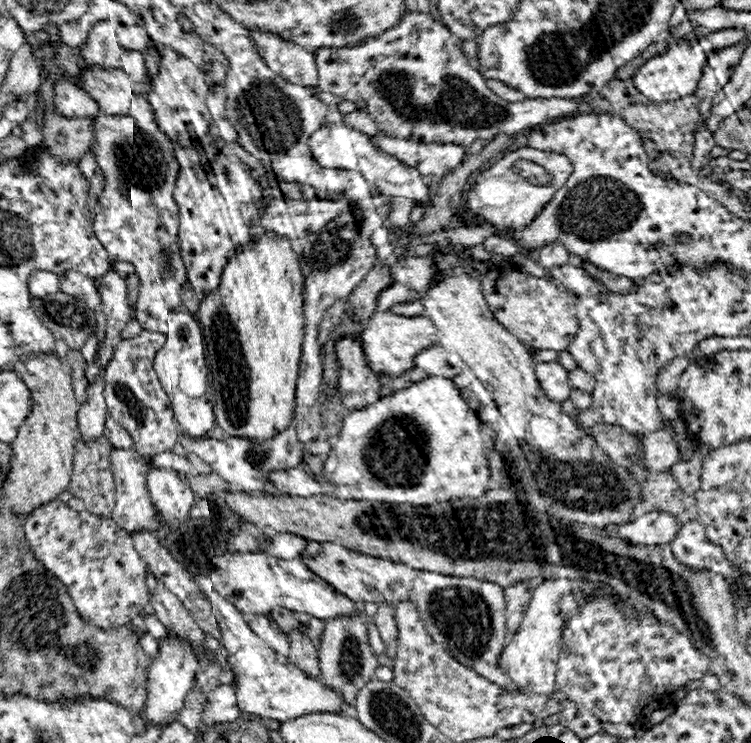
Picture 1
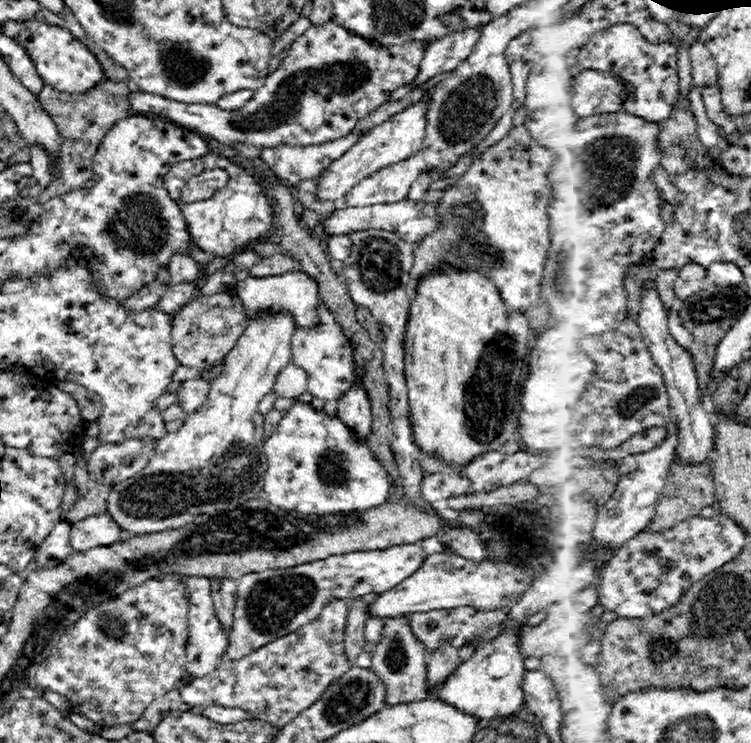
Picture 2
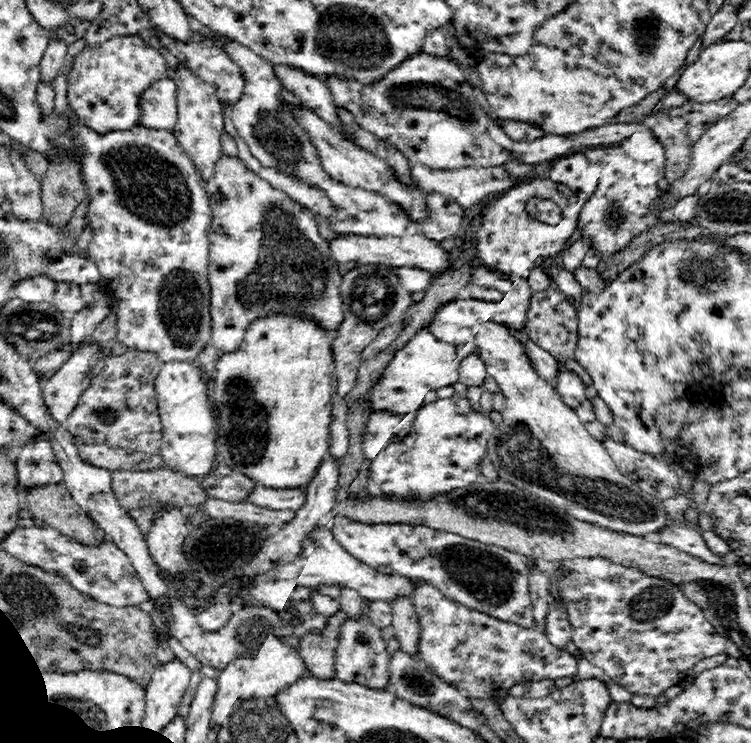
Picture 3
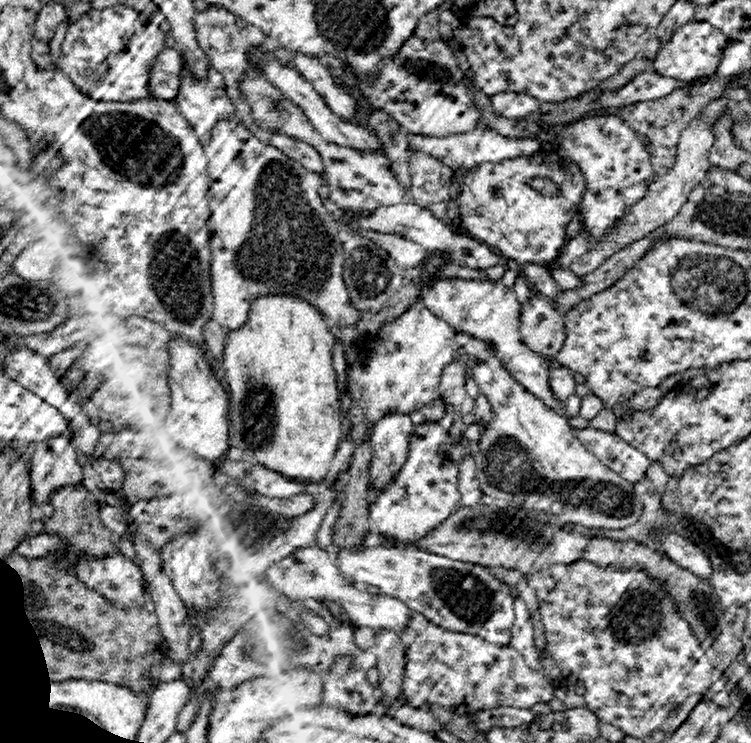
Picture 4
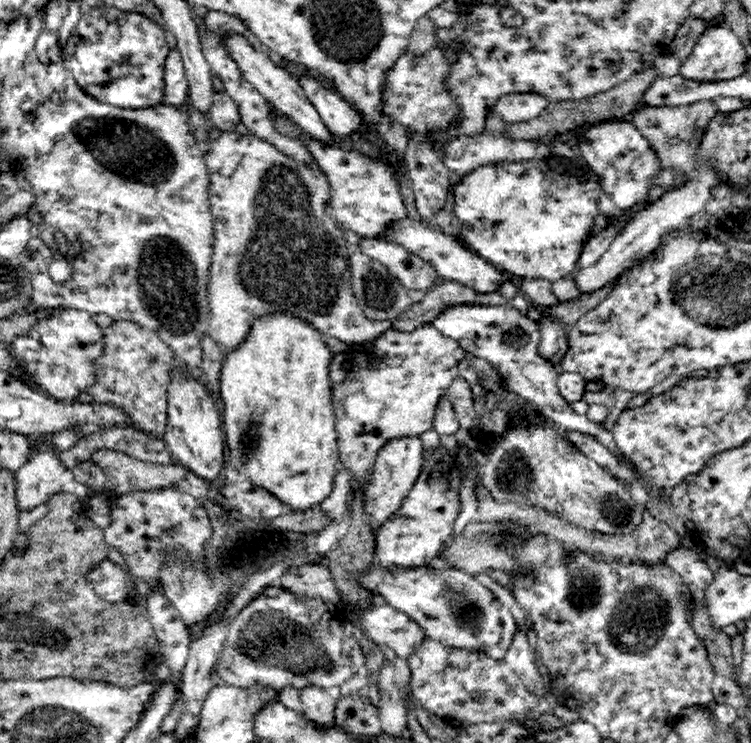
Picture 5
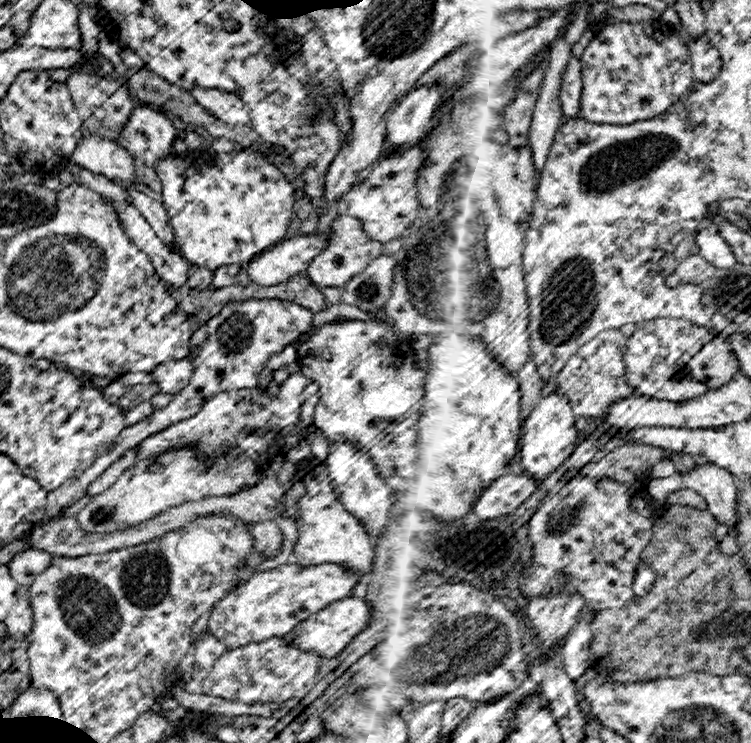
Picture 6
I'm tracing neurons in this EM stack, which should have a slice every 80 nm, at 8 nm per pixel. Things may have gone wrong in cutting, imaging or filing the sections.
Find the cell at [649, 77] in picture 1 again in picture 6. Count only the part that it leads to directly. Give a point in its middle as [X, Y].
[55, 24]

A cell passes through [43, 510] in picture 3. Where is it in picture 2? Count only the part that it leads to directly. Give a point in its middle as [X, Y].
[688, 489]

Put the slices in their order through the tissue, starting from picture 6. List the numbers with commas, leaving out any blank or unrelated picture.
6, 5, 4, 3, 2, 1

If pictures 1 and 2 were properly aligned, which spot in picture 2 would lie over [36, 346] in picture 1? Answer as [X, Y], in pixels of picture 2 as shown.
[744, 345]

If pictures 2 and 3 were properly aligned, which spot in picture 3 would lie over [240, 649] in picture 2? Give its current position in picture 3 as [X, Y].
[523, 625]

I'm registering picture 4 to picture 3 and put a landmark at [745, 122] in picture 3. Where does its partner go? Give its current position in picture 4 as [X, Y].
[722, 111]

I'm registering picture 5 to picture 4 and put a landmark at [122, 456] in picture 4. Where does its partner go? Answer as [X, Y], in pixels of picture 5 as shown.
[110, 451]

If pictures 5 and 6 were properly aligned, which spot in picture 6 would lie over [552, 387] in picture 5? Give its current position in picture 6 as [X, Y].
[196, 381]

